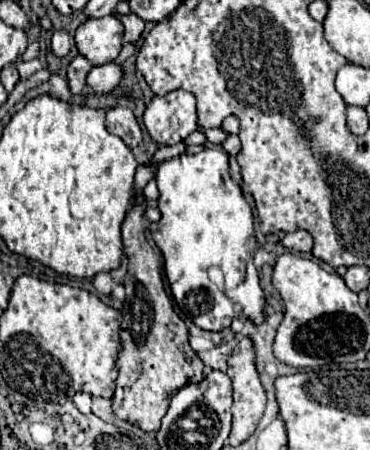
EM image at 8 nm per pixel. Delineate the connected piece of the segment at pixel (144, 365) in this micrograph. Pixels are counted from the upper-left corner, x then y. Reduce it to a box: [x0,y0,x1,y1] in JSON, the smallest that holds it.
[114,193,204,431]

